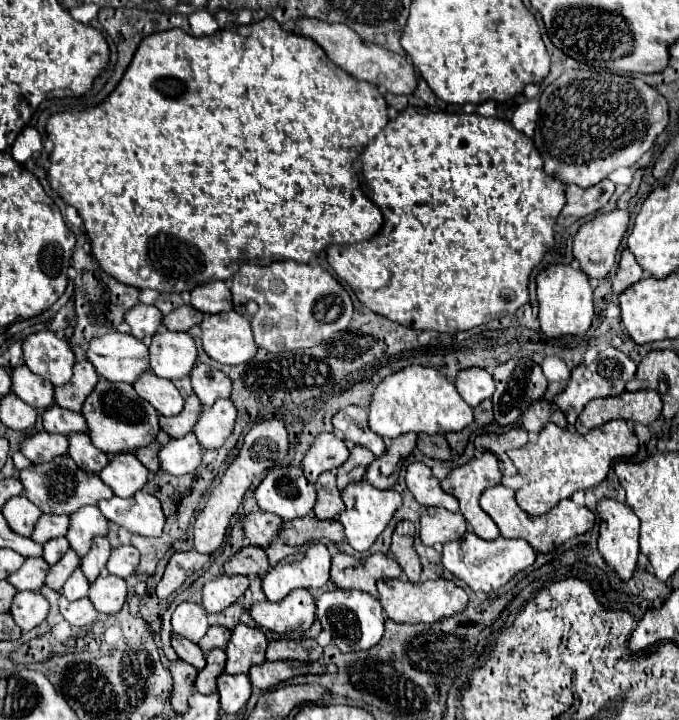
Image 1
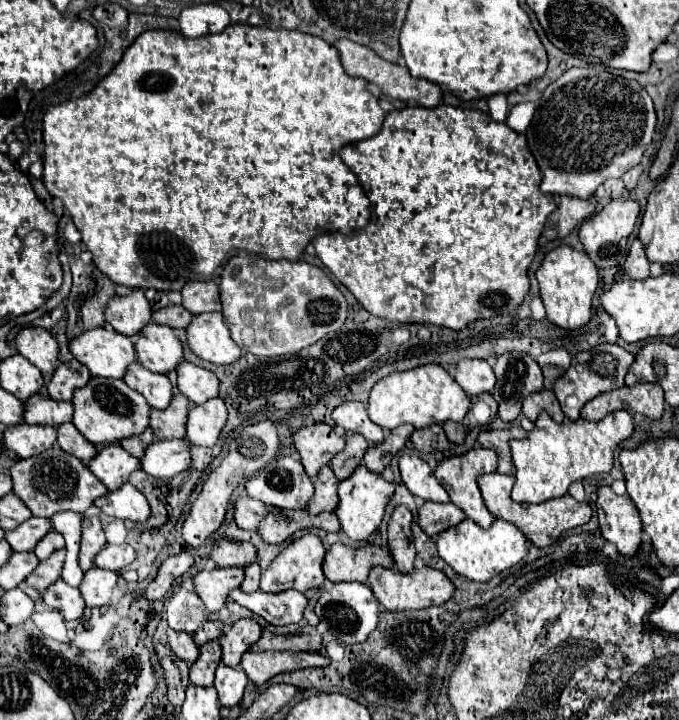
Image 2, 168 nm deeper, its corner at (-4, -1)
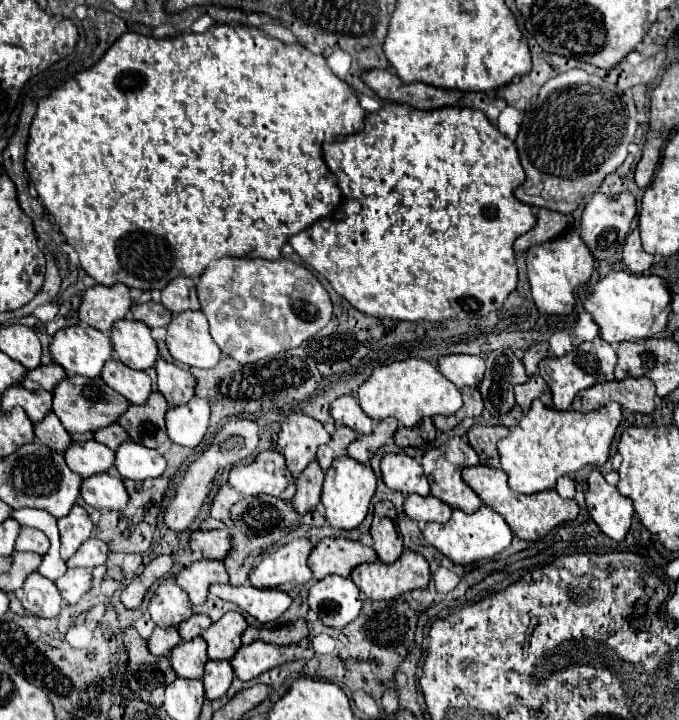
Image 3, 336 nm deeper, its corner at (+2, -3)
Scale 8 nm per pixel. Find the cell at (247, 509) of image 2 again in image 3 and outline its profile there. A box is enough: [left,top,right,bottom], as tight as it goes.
[212,485,242,521]

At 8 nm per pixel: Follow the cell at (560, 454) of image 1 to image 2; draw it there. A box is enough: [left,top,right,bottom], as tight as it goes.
[510,409,634,503]

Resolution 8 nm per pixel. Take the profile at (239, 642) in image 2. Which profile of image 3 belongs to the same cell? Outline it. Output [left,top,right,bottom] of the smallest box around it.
[202,613,248,661]

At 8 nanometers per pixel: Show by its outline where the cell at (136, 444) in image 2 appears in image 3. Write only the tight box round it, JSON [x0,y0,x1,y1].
[94,425,130,451]

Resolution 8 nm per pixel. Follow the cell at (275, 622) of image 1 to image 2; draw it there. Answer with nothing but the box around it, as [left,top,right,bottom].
[230,589,308,625]

